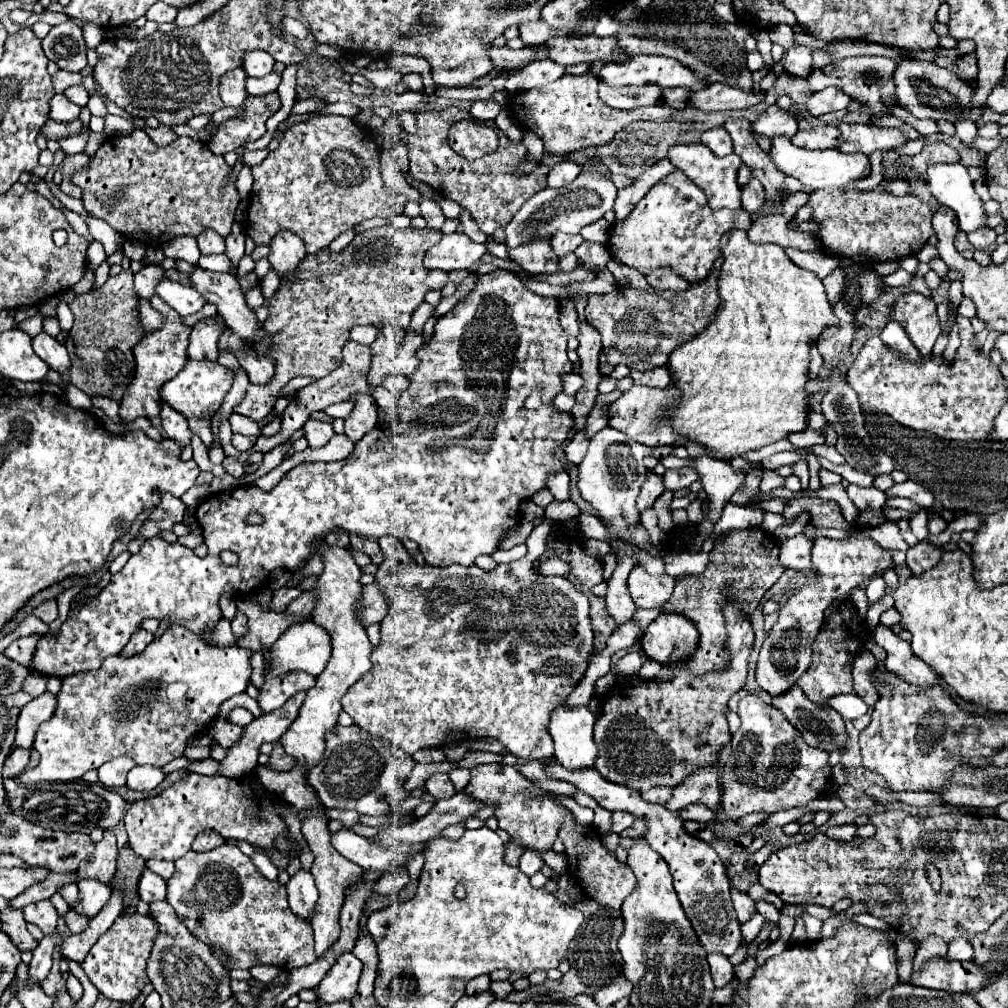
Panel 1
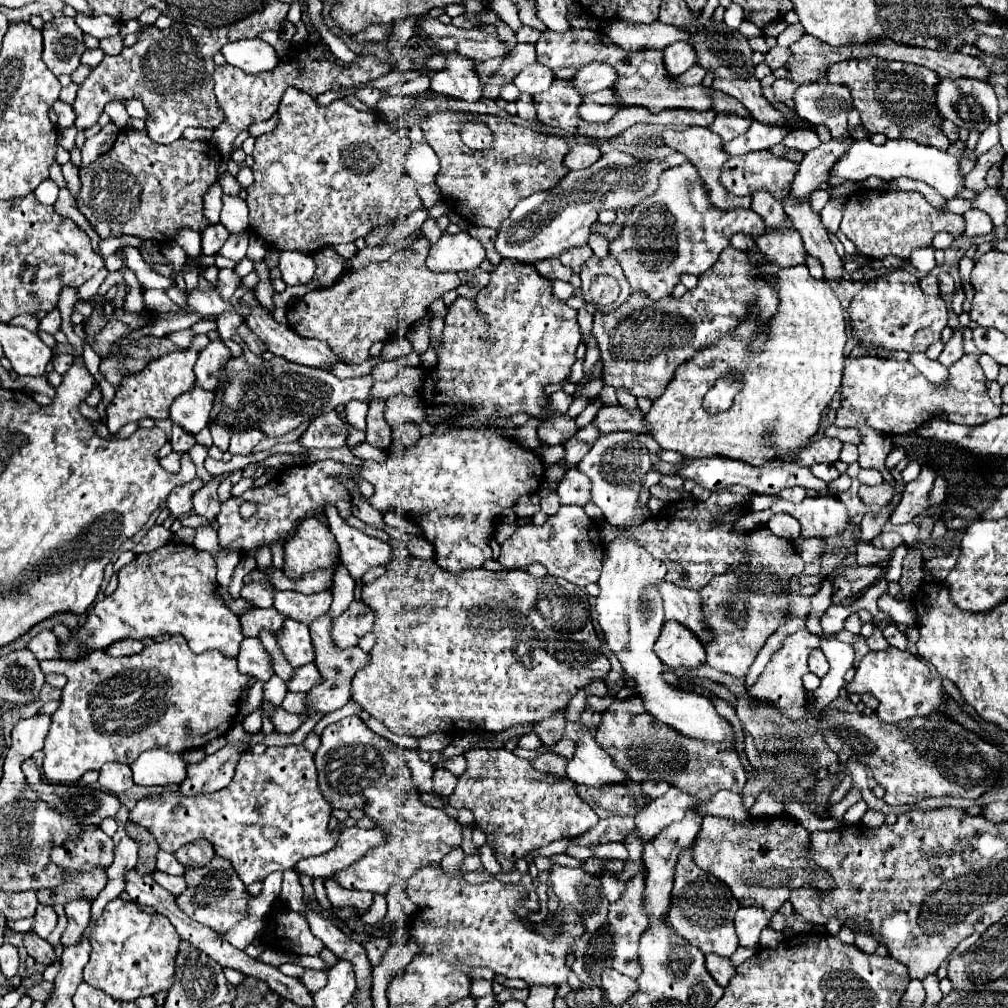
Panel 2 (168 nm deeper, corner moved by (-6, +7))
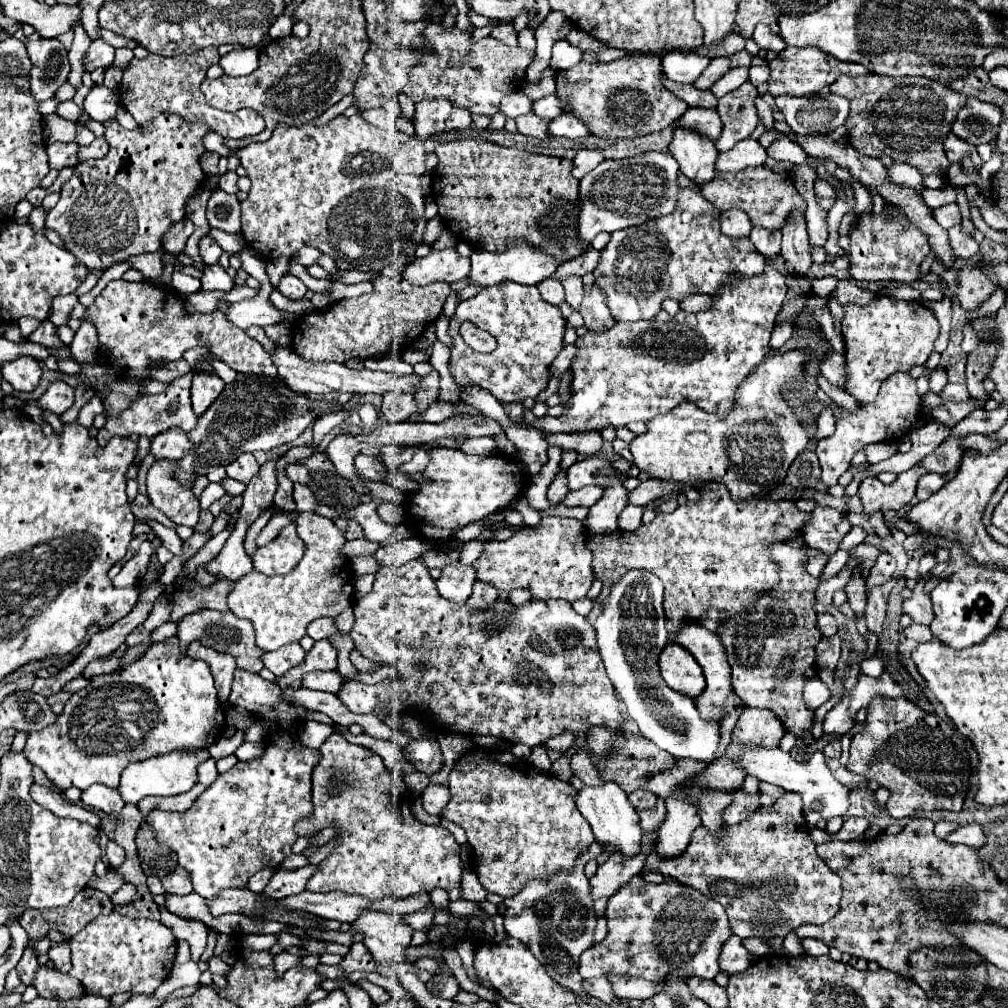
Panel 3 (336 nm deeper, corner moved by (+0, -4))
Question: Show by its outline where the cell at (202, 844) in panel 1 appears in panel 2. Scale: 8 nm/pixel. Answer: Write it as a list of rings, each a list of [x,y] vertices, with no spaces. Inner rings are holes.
[[[201,839],[189,845],[183,845],[177,853],[175,853],[177,861],[187,869],[187,867],[201,867],[205,863],[209,863],[213,859],[213,847],[209,841]]]

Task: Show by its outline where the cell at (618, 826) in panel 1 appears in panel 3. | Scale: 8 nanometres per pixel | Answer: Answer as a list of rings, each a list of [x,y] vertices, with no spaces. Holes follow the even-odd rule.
[[[595,840],[575,860],[571,870],[557,870],[551,876],[533,878],[525,884],[519,894],[505,898],[505,904],[509,908],[505,912],[505,932],[517,940],[523,940],[533,952],[533,956],[543,962],[555,982],[575,990],[585,998],[591,996],[583,990],[585,980],[579,976],[579,956],[583,950],[593,946],[597,914],[593,912],[591,884],[585,878],[583,868],[587,862],[595,860],[603,850],[605,846]]]

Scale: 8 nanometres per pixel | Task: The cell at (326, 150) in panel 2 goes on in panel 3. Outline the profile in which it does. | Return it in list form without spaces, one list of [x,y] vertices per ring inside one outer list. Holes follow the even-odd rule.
[[[355,114],[355,116],[351,116],[351,118],[347,118],[347,116],[335,116],[331,122],[327,122],[325,126],[317,126],[313,120],[311,122],[305,122],[303,126],[289,126],[289,124],[277,124],[277,128],[273,130],[273,134],[271,134],[271,138],[267,140],[267,142],[253,142],[253,144],[249,144],[249,146],[245,146],[245,148],[240,149],[230,149],[224,145],[224,138],[219,136],[215,132],[209,132],[205,138],[203,138],[203,146],[207,148],[207,151],[216,152],[221,156],[228,157],[231,153],[235,153],[239,156],[239,160],[241,160],[241,166],[247,170],[247,176],[249,176],[249,180],[251,180],[251,190],[249,190],[249,196],[241,202],[241,230],[243,230],[243,236],[245,236],[245,240],[247,240],[247,246],[249,248],[253,248],[253,250],[257,250],[265,260],[275,260],[275,258],[291,258],[299,248],[303,248],[303,246],[313,246],[313,248],[317,248],[317,250],[321,250],[323,254],[327,254],[327,256],[331,256],[331,258],[335,258],[335,262],[337,262],[337,266],[341,268],[341,270],[373,270],[373,272],[381,272],[385,266],[389,266],[389,264],[395,264],[395,266],[401,266],[403,262],[405,262],[405,258],[407,256],[411,256],[411,254],[415,254],[415,248],[423,242],[423,230],[425,230],[425,224],[427,224],[427,220],[425,220],[425,216],[423,216],[423,208],[425,208],[425,200],[423,200],[423,194],[421,194],[421,182],[419,182],[419,178],[417,176],[421,176],[423,172],[425,172],[425,148],[423,148],[423,144],[415,138],[415,136],[407,136],[405,132],[401,132],[401,130],[397,130],[395,134],[393,132],[387,132],[387,130],[383,130],[383,128],[377,128],[377,126],[373,126],[373,124],[369,124],[369,122],[365,122],[359,114]]]

